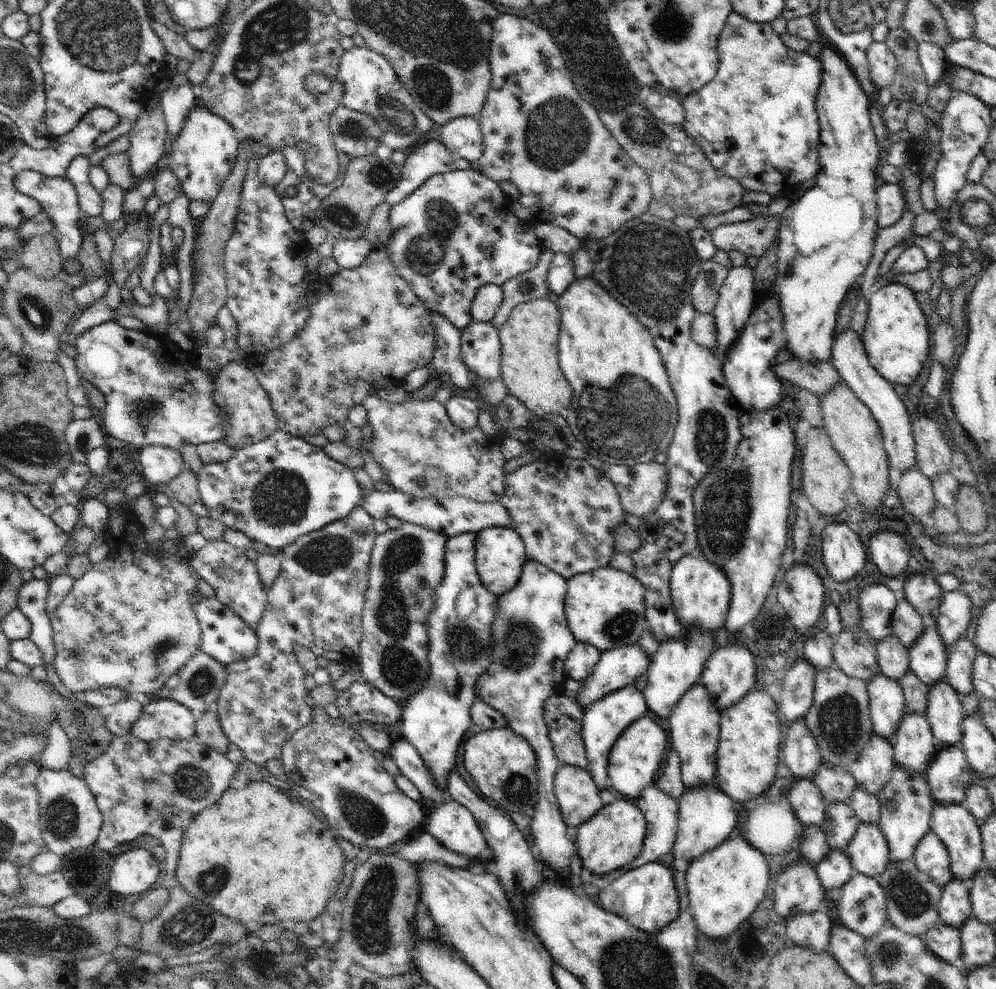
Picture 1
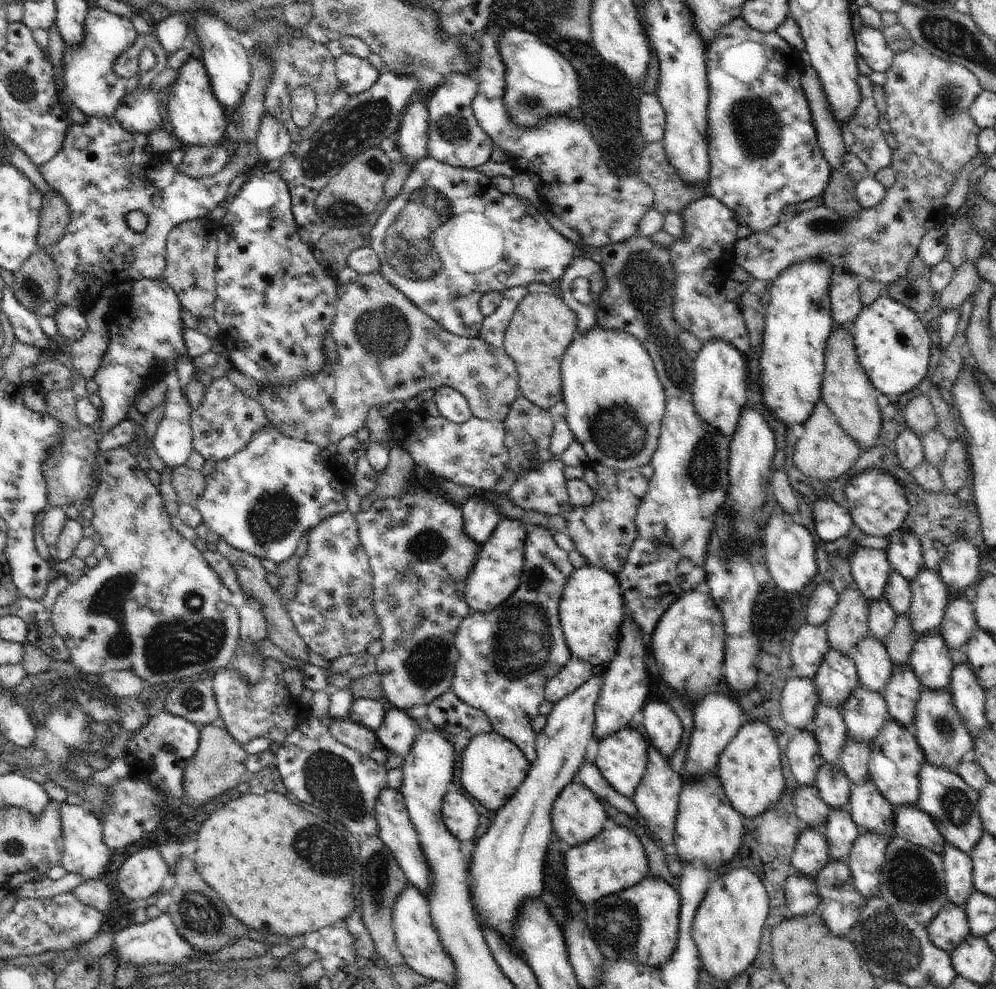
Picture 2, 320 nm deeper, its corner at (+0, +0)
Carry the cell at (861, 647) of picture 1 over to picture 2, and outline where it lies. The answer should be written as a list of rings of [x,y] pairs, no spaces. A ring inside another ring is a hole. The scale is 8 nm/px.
[[[857,587],[844,590],[826,627],[829,650],[850,656],[860,640],[869,633],[869,602]]]

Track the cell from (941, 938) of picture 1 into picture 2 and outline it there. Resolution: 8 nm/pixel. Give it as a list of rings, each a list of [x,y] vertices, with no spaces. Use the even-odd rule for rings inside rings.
[[[948,901],[926,926],[930,940],[942,950],[951,953],[970,934],[964,906]]]

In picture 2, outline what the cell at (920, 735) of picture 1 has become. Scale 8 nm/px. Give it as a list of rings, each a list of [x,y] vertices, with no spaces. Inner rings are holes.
[[[910,662],[893,663],[889,683],[883,692],[889,717],[901,725],[912,727],[915,708],[923,689]]]

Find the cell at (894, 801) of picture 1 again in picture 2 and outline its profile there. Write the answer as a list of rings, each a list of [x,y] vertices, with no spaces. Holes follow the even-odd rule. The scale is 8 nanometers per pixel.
[[[892,718],[883,724],[879,735],[871,742],[869,778],[894,807],[914,805],[919,795],[920,769],[925,763],[925,754],[912,727],[901,725]]]

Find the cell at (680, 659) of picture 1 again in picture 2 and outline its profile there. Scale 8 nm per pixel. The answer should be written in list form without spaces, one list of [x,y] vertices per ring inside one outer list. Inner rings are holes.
[[[652,700],[642,710],[645,735],[666,758],[673,757],[681,743],[683,724],[668,702]]]

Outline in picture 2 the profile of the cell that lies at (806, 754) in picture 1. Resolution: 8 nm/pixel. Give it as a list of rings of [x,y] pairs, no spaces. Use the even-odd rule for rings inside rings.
[[[792,676],[781,693],[781,717],[798,730],[810,729],[821,698],[812,677]]]

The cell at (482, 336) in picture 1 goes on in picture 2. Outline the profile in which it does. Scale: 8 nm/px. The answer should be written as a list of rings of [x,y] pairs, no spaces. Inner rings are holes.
[[[527,286],[510,288],[504,292],[498,308],[492,312],[491,316],[484,318],[477,337],[488,342],[492,348],[503,347],[506,328],[510,325],[518,304],[528,294]]]

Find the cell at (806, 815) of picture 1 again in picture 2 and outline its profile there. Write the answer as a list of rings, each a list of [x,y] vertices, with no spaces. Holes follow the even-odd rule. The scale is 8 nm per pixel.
[[[810,729],[799,731],[788,743],[787,756],[798,784],[814,785],[816,773],[825,763],[815,734]]]

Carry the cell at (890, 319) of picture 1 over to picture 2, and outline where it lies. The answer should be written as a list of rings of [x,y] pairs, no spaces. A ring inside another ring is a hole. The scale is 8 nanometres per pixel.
[[[887,295],[879,297],[873,304],[863,307],[856,321],[852,325],[855,352],[866,372],[868,379],[881,394],[889,398],[897,398],[911,391],[922,383],[926,377],[930,362],[931,341],[926,328],[912,310],[897,301],[891,300]]]

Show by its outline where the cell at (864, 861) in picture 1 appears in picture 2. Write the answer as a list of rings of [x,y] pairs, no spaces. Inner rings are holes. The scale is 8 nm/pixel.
[[[868,779],[863,783],[853,783],[847,809],[860,833],[874,831],[879,835],[894,836],[894,806]]]

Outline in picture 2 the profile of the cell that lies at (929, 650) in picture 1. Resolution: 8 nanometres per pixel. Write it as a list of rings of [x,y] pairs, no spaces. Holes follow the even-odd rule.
[[[921,569],[910,584],[909,619],[914,632],[937,631],[949,604],[949,589],[936,571]]]

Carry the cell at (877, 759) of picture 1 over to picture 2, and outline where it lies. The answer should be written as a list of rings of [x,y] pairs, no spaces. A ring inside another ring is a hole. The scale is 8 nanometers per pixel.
[[[862,685],[855,688],[841,711],[848,736],[868,744],[880,734],[889,718],[883,694],[866,690]]]

